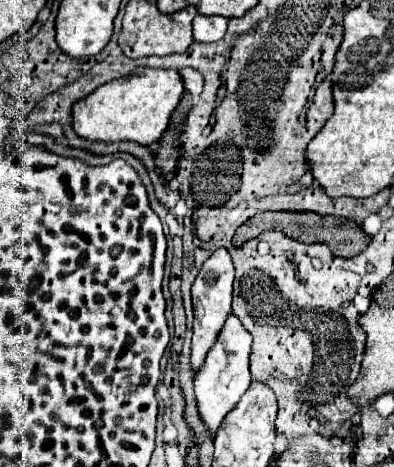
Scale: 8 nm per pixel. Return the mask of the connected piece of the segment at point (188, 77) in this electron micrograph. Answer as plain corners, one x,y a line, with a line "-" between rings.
183,67
179,73
185,79
185,91
193,93
195,97
199,97
201,91
203,91
203,83
205,83
203,81
203,75
197,69
193,69
193,67

